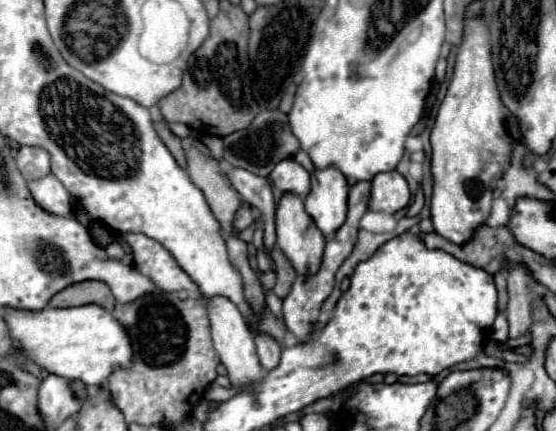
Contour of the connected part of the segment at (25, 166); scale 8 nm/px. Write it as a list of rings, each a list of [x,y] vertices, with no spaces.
[[[21,146],[17,152],[17,168],[27,180],[39,180],[49,174],[49,154],[43,148]]]

